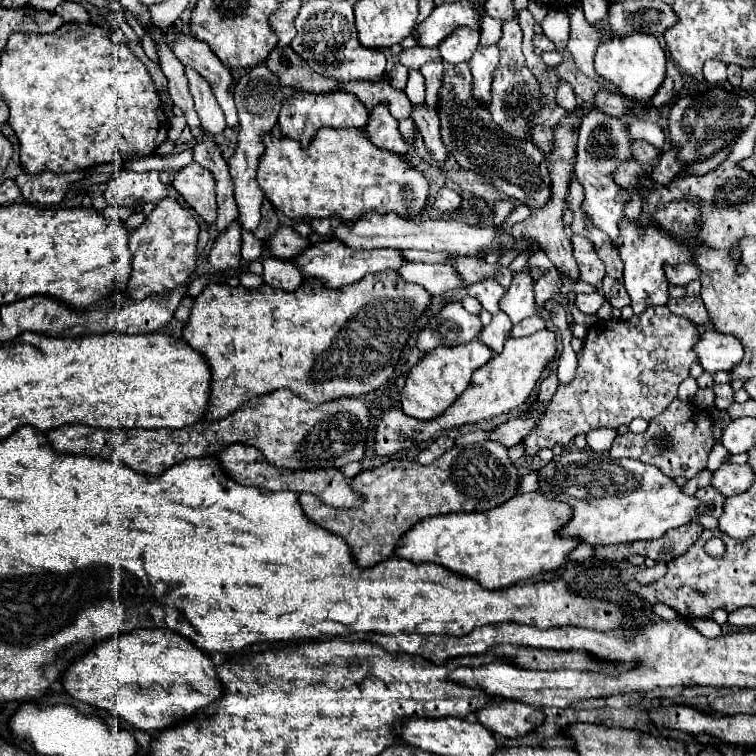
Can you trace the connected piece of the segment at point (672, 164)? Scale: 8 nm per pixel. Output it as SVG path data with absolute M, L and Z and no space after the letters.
M668 148L666 152L662 152L662 156L658 158L658 164L652 168L652 178L658 182L658 184L670 184L672 178L682 170L680 162L676 162L676 150Z

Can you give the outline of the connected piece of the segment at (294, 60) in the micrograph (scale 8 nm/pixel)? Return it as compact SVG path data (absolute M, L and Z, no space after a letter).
M276 46L268 58L266 66L278 76L280 86L294 86L306 92L332 92L338 90L338 82L316 74L306 60L302 60L292 46Z

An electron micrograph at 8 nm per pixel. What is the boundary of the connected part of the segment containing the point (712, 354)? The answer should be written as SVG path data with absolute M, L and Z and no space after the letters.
M708 328L700 342L696 344L696 354L702 368L710 374L720 370L732 370L742 362L744 350L740 338L732 334L722 334L718 330Z

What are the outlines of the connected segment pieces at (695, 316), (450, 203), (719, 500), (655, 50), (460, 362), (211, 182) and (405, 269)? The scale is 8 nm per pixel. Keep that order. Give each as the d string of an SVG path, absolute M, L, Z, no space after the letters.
M678 298L678 300L668 300L668 308L670 312L678 314L678 316L684 316L684 318L690 318L694 324L698 326L704 326L704 324L710 324L710 316L708 316L708 310L704 306L704 302L700 298Z
M442 188L438 194L436 194L436 202L434 202L434 208L440 210L442 214L452 214L460 208L462 204L462 196L452 190L452 188Z
M708 486L708 488L698 490L696 498L700 498L700 502L702 502L702 506L700 506L702 514L710 514L714 518L720 518L722 508L724 508L724 500L726 500L726 496L720 494L720 490L716 490L714 486Z
M632 32L624 38L608 38L598 46L594 68L600 76L620 88L620 92L632 100L650 100L666 74L666 54L656 36Z
M480 340L454 348L436 348L428 352L416 366L412 366L406 386L400 390L400 406L404 414L418 420L434 420L466 390L470 376L492 358L492 350Z
M200 164L180 168L172 186L184 196L184 200L196 210L208 224L216 222L216 178Z
M408 262L398 272L402 278L406 278L406 282L424 286L432 296L442 296L448 290L458 290L458 288L466 286L466 282L458 274L458 270L450 264Z

